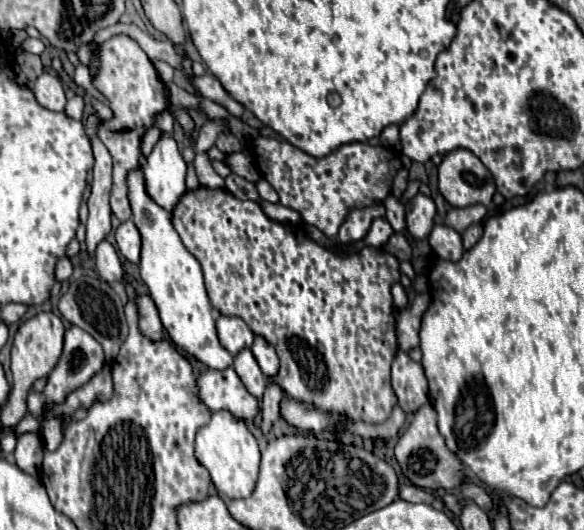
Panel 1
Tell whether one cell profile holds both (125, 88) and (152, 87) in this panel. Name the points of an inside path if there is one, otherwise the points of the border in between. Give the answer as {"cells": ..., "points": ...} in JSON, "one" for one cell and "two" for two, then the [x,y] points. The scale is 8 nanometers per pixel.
{"cells":"one","points":[[134,81]]}

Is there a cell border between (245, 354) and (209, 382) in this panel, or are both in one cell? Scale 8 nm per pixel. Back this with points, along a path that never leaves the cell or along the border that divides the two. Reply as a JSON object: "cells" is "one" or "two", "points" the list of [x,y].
{"cells":"two","points":[[233,366],[246,389],[254,397],[261,400]]}

